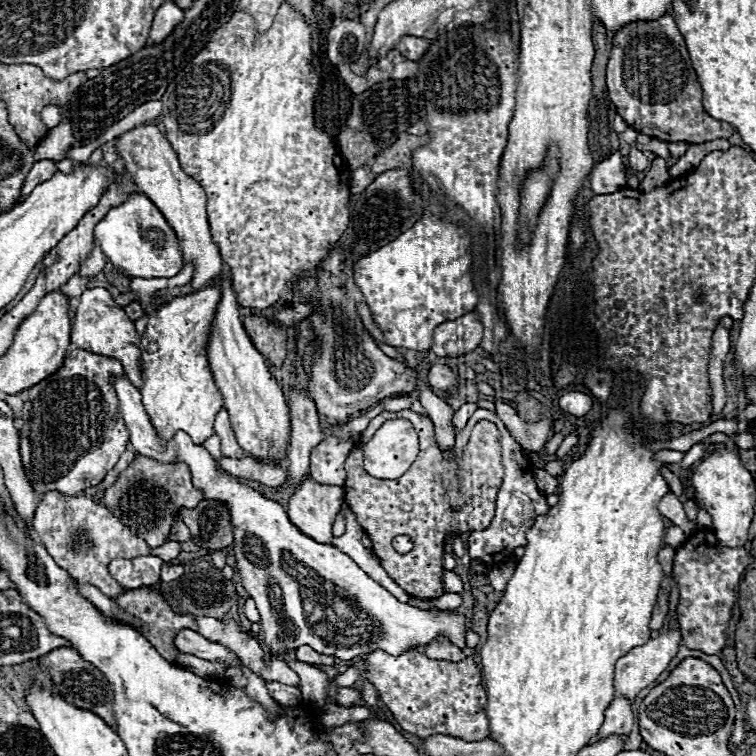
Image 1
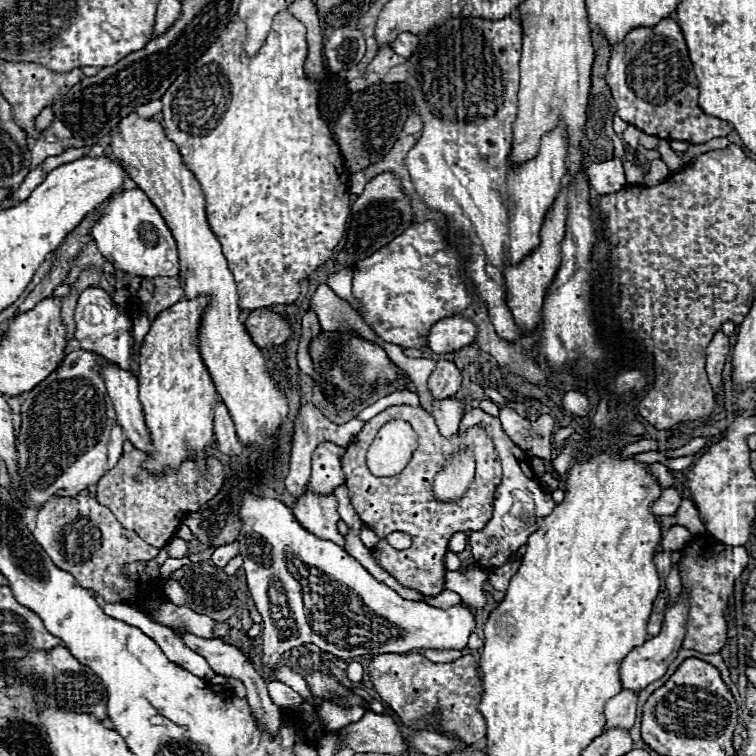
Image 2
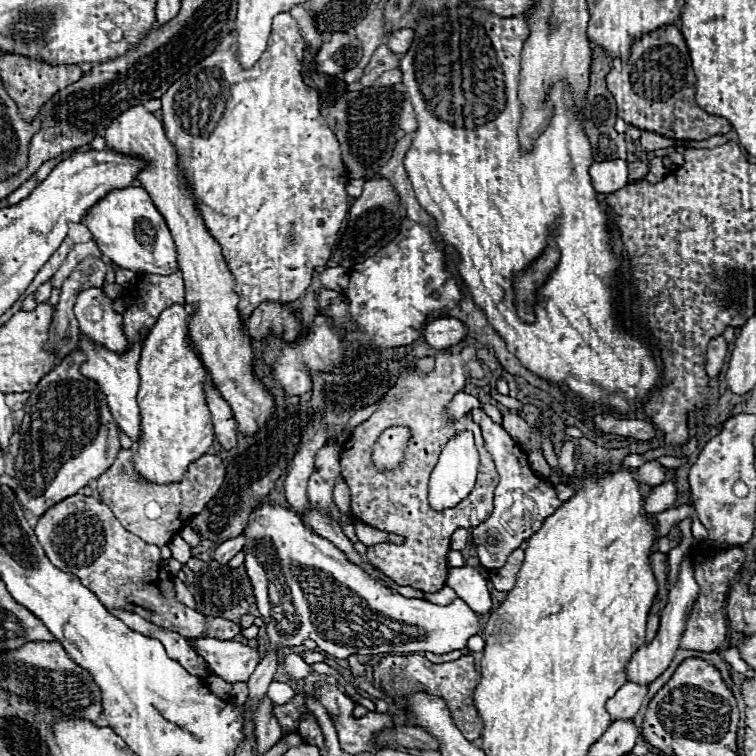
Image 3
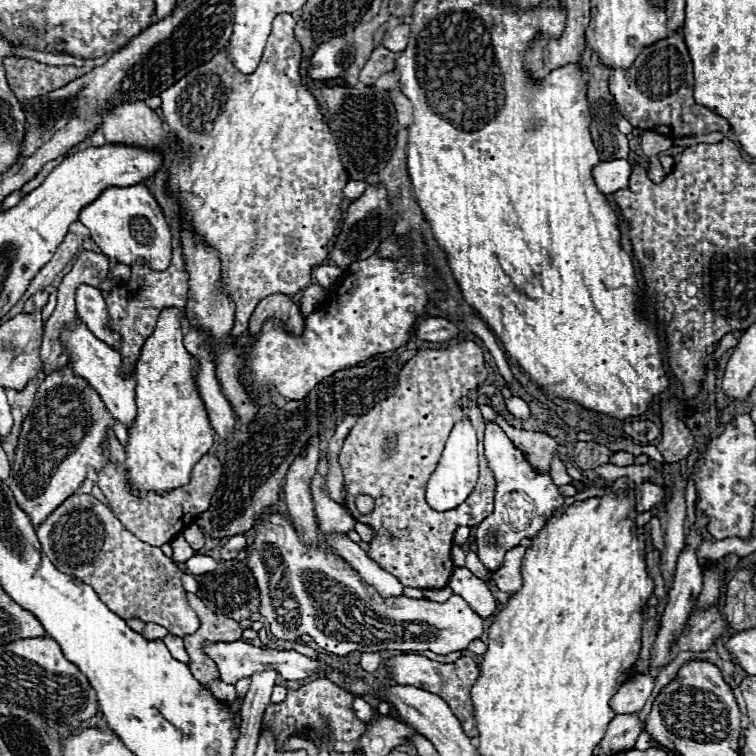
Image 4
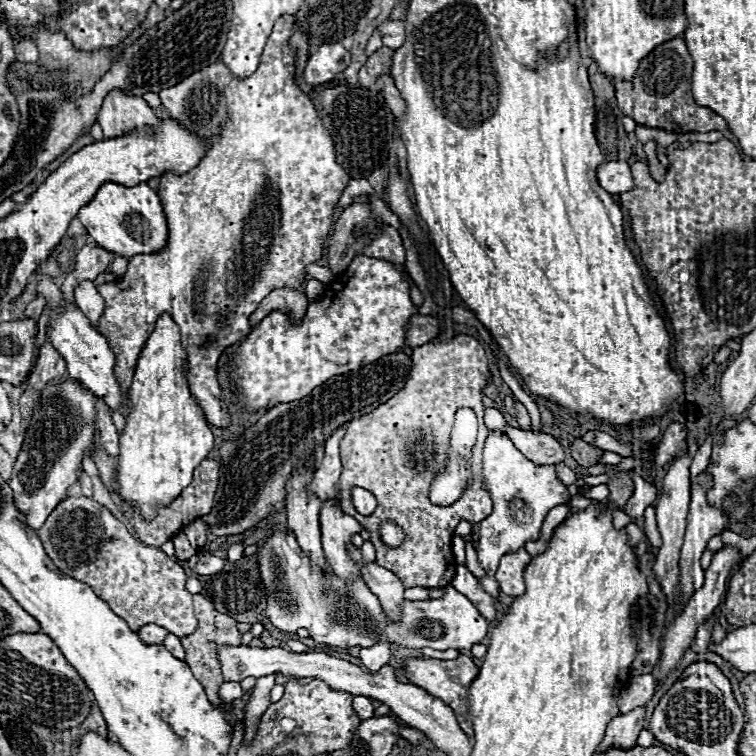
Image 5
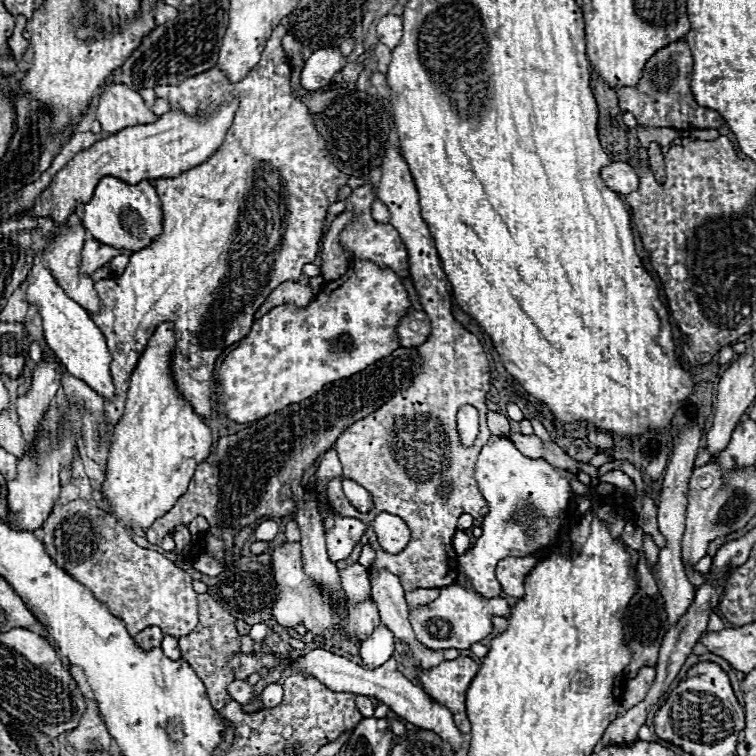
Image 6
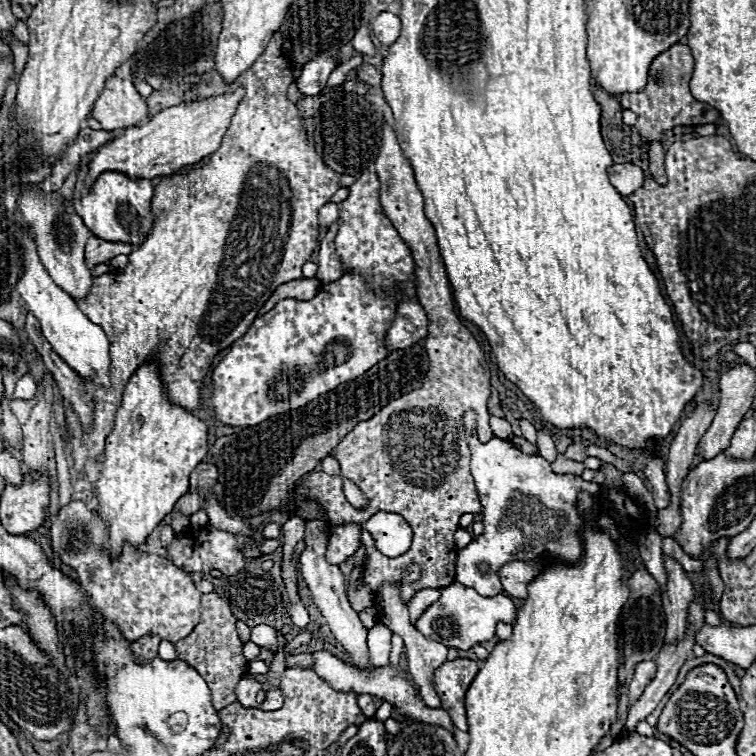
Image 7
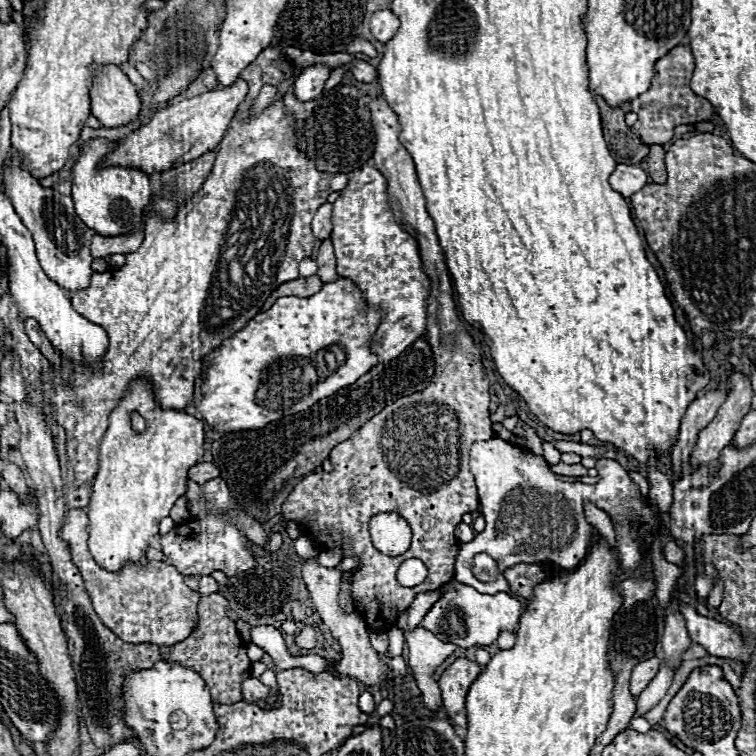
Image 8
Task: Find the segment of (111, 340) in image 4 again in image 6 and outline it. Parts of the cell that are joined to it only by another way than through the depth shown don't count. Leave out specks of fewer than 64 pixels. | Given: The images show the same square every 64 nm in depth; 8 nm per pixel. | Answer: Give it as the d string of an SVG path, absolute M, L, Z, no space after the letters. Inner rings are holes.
M64 224L64 228L58 230L56 240L52 240L48 250L42 254L42 258L48 262L50 272L60 282L64 292L86 312L98 314L100 298L94 292L94 282L92 278L78 274L84 234L86 230L82 226L72 230L70 224Z

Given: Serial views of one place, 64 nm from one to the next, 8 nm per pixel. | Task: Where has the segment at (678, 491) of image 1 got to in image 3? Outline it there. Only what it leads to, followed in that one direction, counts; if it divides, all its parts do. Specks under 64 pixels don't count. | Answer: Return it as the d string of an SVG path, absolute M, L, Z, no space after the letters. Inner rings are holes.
M656 460L646 462L642 468L636 470L636 474L638 474L638 480L640 482L646 482L646 484L658 486L658 484L664 484L666 482L666 472L664 472L662 464L656 462Z

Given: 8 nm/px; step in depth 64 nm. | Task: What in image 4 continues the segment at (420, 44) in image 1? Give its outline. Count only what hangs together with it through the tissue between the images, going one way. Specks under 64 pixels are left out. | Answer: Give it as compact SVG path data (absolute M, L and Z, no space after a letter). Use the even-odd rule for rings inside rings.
M398 24L396 28L392 28L384 34L382 44L392 52L402 52L408 44L408 38L410 38L410 26L408 24Z

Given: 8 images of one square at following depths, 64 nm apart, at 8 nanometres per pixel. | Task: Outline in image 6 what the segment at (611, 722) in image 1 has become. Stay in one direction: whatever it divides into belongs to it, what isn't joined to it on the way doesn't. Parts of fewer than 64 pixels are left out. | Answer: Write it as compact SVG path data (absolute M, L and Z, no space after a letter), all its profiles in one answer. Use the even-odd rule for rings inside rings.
M642 668L634 680L630 680L622 694L622 708L630 710L634 704L640 704L646 698L646 692L654 684L654 668Z

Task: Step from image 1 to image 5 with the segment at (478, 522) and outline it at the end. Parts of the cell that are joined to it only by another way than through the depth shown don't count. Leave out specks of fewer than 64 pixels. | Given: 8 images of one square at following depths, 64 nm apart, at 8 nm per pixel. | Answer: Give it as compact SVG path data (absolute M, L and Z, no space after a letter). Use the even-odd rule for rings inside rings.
M464 334L440 336L434 342L414 348L412 368L406 374L404 388L370 414L352 420L348 424L346 436L340 442L344 470L338 480L338 504L370 532L370 542L376 548L376 564L394 572L406 588L448 586L456 574L456 562L452 554L452 536L456 526L462 520L478 524L492 512L492 500L486 492L482 476L482 448L488 436L488 428L482 420L482 388L486 386L486 380L488 362L484 346L476 338ZM460 408L472 408L480 426L480 438L472 458L476 480L470 488L466 488L462 500L442 508L428 500L428 490L434 476L446 464L450 430L454 424L454 414ZM354 486L364 488L376 496L378 508L370 516L362 516L354 510L350 496ZM386 520L404 528L404 542L398 548L388 548L380 540L380 522Z

